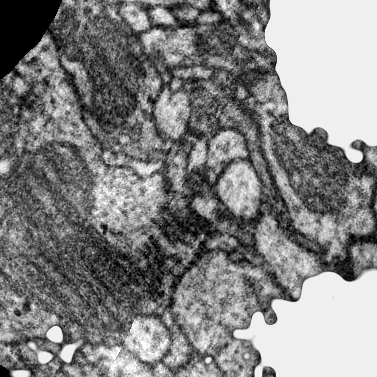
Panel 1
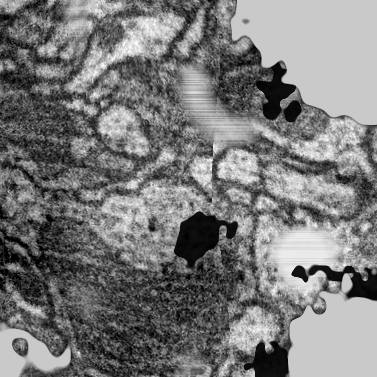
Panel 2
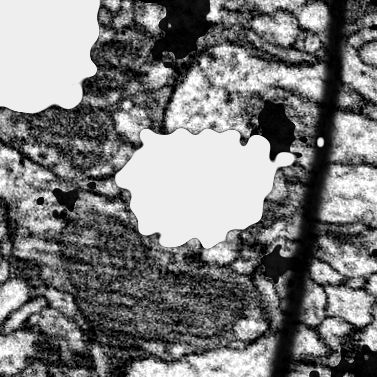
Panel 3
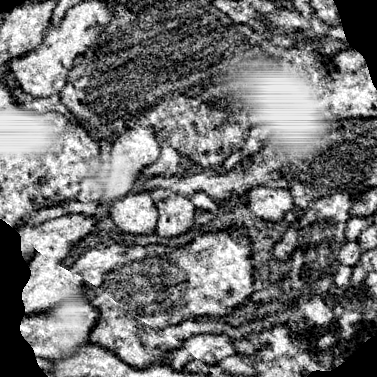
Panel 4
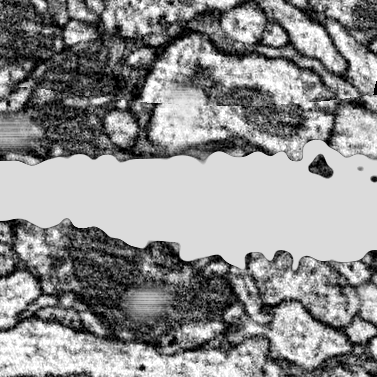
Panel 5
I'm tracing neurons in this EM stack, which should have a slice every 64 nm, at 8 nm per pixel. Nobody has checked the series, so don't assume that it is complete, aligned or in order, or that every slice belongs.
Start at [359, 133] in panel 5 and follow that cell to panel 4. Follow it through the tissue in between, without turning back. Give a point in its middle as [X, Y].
[55, 333]

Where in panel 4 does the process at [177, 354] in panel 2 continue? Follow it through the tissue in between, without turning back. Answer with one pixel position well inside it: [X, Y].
[172, 61]

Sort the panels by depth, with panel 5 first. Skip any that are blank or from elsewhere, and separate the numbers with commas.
5, 3, 4, 1, 2

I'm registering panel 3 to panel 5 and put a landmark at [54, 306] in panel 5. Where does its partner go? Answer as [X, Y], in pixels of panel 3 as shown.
[53, 306]

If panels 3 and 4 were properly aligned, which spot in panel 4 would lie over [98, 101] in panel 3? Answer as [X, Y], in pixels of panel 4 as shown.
[312, 203]

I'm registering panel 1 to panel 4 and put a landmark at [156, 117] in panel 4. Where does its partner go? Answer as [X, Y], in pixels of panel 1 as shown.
[123, 245]

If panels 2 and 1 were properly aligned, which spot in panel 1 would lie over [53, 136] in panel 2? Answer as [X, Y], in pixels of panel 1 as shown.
[121, 78]

